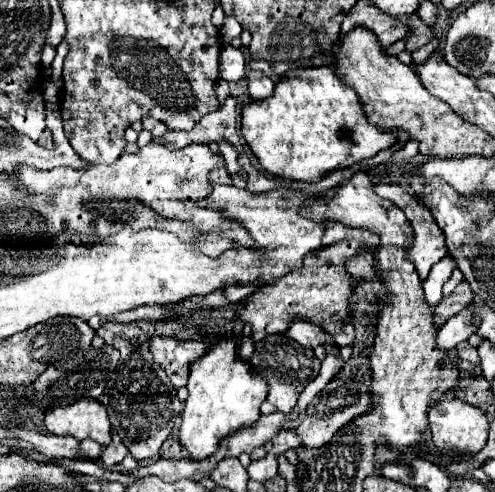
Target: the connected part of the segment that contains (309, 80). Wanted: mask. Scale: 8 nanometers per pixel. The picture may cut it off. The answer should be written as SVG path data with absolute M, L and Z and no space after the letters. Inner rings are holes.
M329 66L307 68L307 70L293 70L283 76L275 84L275 92L267 100L251 100L241 108L241 134L247 146L257 156L259 164L281 178L287 180L301 180L301 182L317 182L325 178L333 170L343 170L353 166L355 162L373 158L379 150L391 148L397 138L395 134L381 132L377 126L369 124L355 92L347 88Z

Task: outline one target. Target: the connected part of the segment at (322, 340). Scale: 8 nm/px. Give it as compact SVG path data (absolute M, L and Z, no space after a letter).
M295 320L289 324L289 328L285 330L285 334L289 338L293 338L295 342L301 342L305 348L315 348L319 344L327 344L331 340L331 334L323 332L323 328L317 328L305 320Z

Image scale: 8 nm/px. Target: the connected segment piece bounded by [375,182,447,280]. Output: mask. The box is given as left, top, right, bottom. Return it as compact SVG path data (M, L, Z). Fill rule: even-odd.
M381 182L381 184L375 184L375 192L377 192L377 196L387 198L387 200L391 200L393 204L397 204L397 206L405 212L405 216L409 218L409 222L411 222L411 226L413 226L413 246L407 250L407 258L415 264L415 268L417 268L421 280L425 280L425 278L429 276L431 266L433 266L435 262L439 262L441 258L447 256L445 234L441 232L441 228L439 228L437 222L433 220L431 212L411 194L411 190L409 190L407 186L401 186L401 184L397 184L397 182L393 182L393 184Z

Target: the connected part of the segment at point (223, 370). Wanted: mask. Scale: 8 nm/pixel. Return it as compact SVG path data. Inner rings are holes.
M233 338L217 342L205 356L189 366L187 390L189 398L185 400L179 440L193 460L211 456L225 436L241 426L257 422L261 416L259 406L267 398L267 382L251 368L251 364L237 356L237 344Z

